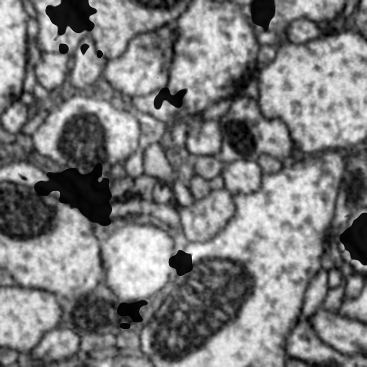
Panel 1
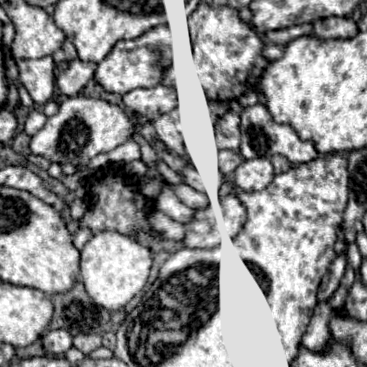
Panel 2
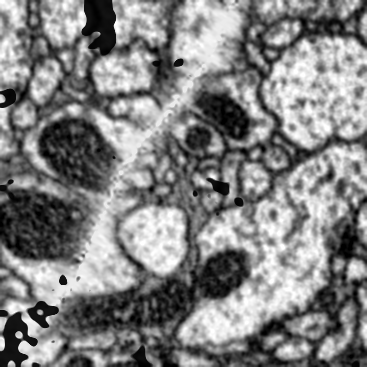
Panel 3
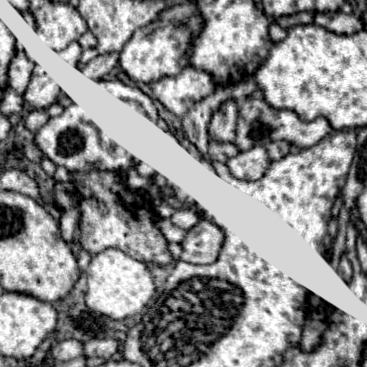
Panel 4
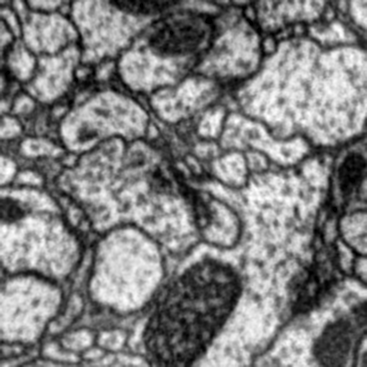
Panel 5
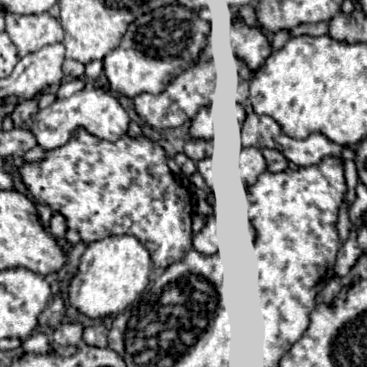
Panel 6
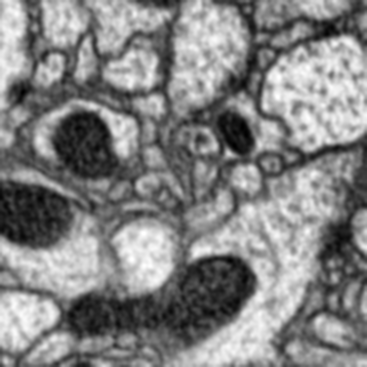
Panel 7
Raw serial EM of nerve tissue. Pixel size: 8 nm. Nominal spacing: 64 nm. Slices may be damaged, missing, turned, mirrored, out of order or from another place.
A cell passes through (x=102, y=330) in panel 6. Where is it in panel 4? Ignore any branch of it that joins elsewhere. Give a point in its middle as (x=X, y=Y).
(x=107, y=348)

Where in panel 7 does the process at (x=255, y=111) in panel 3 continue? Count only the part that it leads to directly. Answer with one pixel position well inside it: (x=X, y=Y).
(x=246, y=135)

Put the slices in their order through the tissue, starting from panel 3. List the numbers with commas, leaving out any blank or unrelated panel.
3, 7, 1, 2, 4, 5, 6

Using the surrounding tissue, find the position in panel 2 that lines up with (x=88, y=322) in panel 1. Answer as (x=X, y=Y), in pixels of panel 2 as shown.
(x=76, y=324)

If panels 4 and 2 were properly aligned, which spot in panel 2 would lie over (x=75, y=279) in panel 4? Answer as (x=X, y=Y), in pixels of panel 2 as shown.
(x=67, y=266)

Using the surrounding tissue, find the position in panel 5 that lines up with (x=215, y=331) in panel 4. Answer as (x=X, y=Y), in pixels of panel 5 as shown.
(x=213, y=323)

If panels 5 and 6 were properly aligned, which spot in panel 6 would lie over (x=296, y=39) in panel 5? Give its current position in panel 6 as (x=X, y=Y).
(x=311, y=38)

